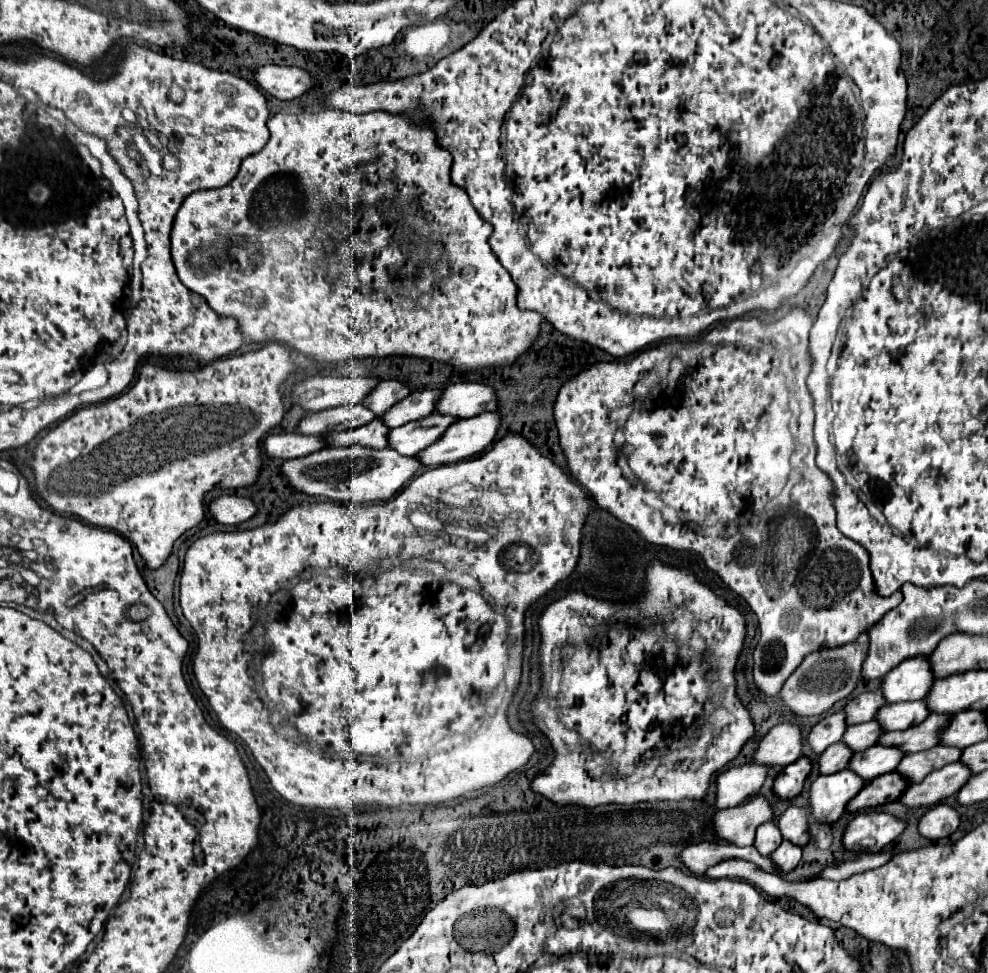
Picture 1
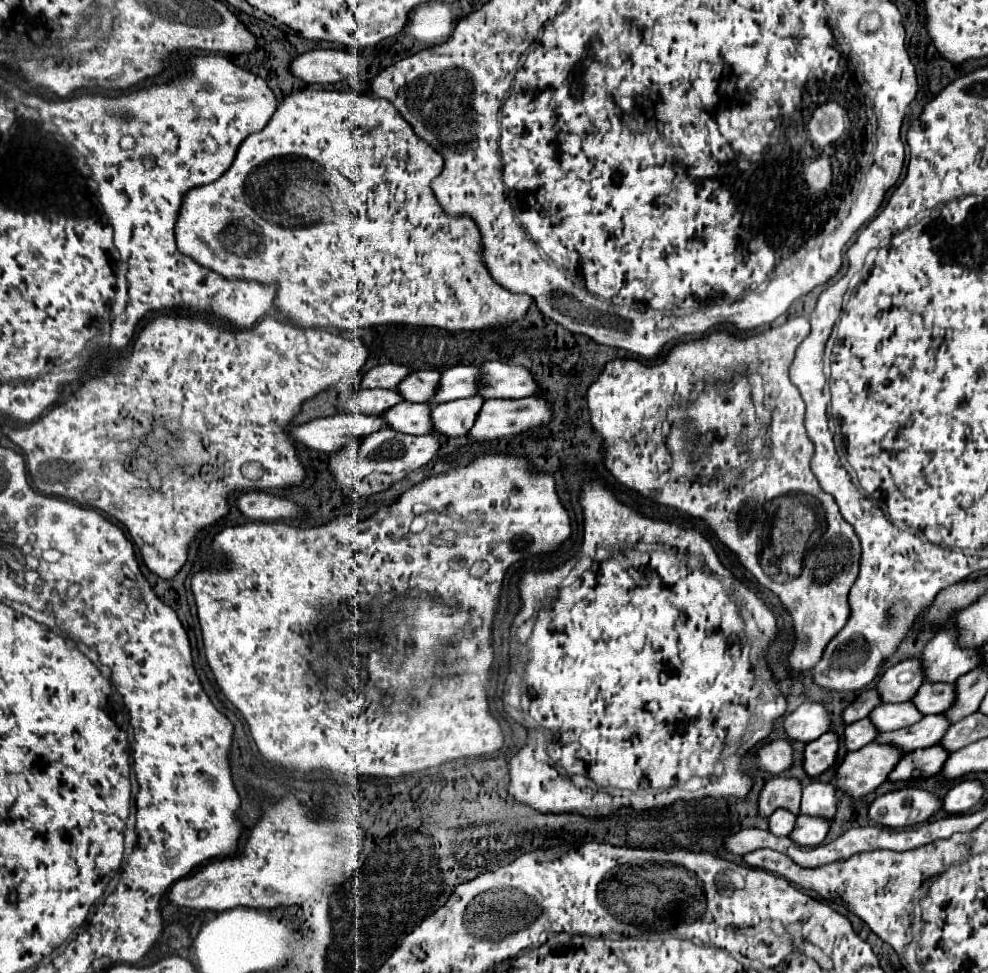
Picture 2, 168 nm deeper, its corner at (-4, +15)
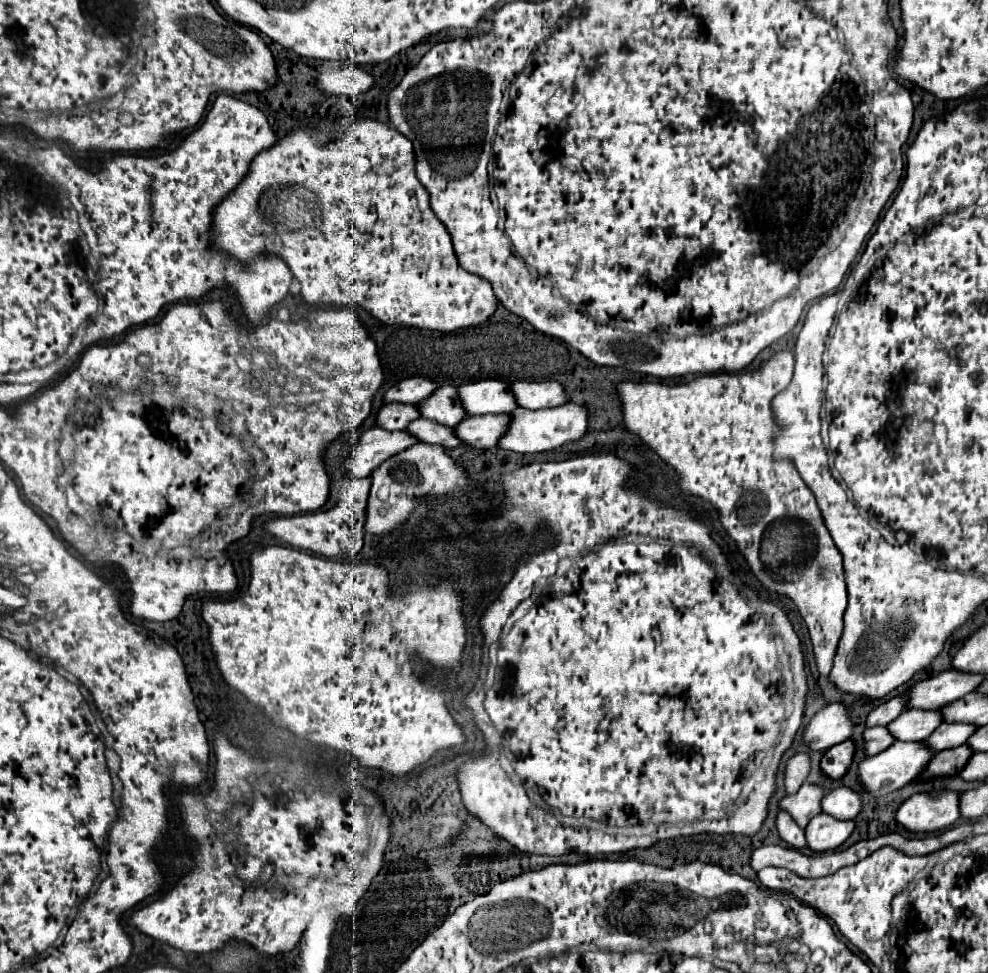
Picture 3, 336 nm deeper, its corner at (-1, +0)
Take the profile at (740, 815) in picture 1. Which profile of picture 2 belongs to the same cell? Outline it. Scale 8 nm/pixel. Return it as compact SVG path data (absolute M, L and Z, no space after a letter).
M774 777L762 789L760 815L770 817L780 807L798 815L800 797L802 797L802 783L796 777Z

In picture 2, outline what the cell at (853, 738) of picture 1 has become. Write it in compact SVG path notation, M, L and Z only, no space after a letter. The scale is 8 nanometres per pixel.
M912 701L882 703L870 713L870 719L878 731L896 731L918 723L922 719L922 713L916 709Z

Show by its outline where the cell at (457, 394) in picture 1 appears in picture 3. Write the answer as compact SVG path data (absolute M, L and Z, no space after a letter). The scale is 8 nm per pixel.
M517 380L509 384L517 406L539 410L539 408L553 408L565 404L565 392L561 392L561 384L557 382L525 382Z

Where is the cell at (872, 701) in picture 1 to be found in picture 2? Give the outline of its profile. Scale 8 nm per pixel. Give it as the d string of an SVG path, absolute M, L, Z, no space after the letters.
M906 659L878 677L876 689L882 695L884 703L910 701L920 685L924 683L924 663L922 659Z

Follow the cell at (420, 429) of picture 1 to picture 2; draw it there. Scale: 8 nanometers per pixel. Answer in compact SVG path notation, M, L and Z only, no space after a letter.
M476 395L476 397L436 405L432 409L432 421L434 421L436 433L444 433L450 437L468 435L476 421L476 413L480 413L482 403L484 403L484 397Z

